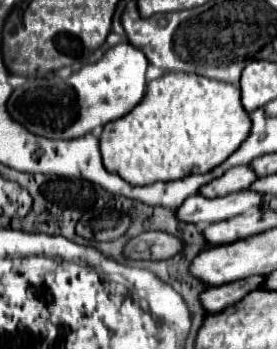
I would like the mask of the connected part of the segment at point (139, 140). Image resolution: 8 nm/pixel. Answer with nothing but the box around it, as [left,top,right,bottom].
[99,72,251,186]

